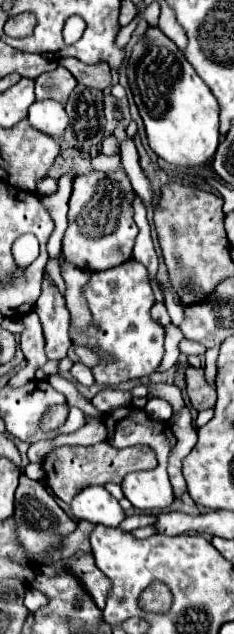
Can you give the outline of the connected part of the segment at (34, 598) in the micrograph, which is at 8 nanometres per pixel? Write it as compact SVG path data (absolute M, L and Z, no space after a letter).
M31 587L27 588L25 596L24 604L32 613L48 604L48 599L40 591L36 591Z

